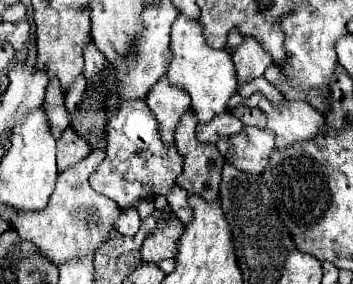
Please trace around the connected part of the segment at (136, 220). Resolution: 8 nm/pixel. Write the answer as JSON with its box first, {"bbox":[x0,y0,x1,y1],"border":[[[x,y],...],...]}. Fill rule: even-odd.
{"bbox":[116,209,140,235],"border":[[[122,209],[118,219],[116,219],[116,231],[122,235],[136,235],[138,227],[140,227],[140,215],[136,209]]]}

